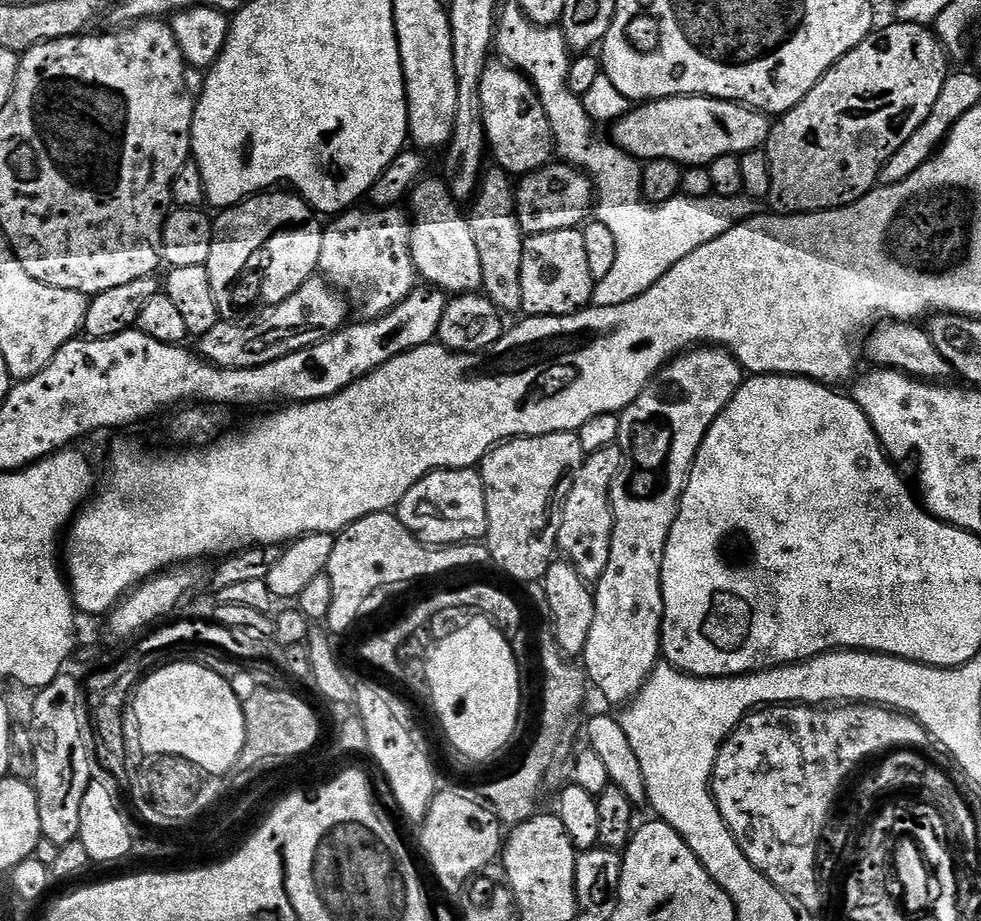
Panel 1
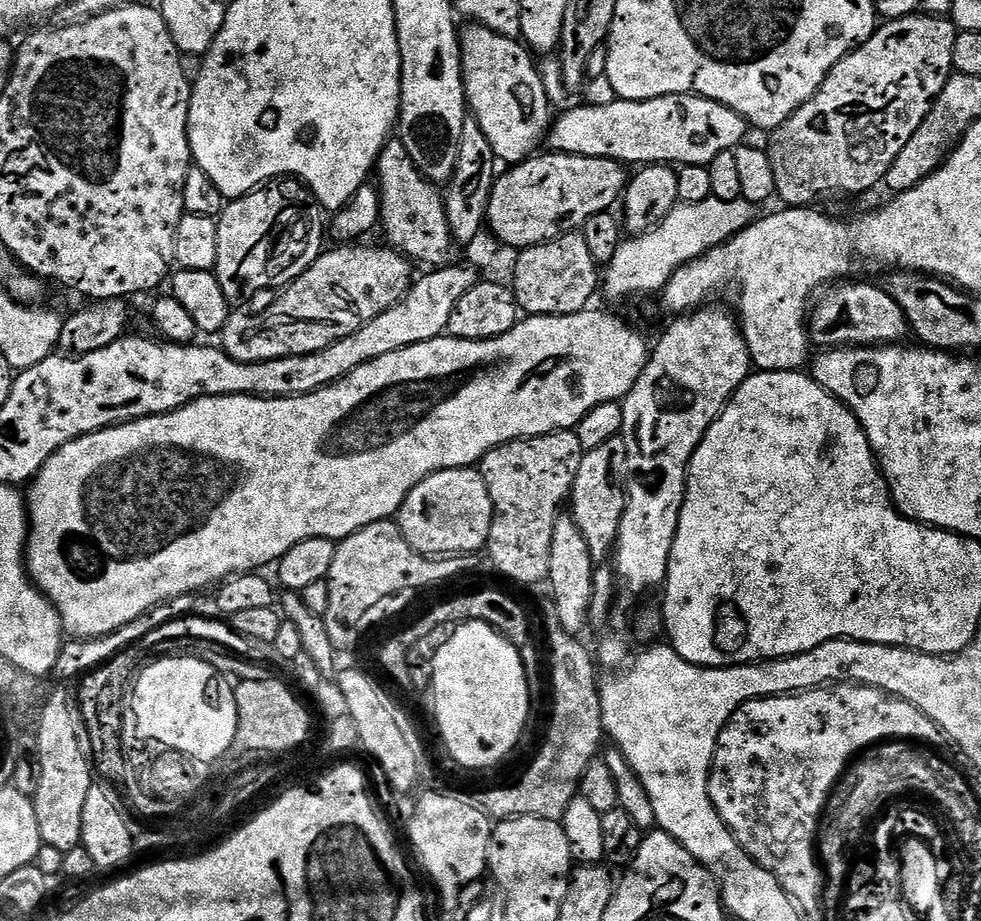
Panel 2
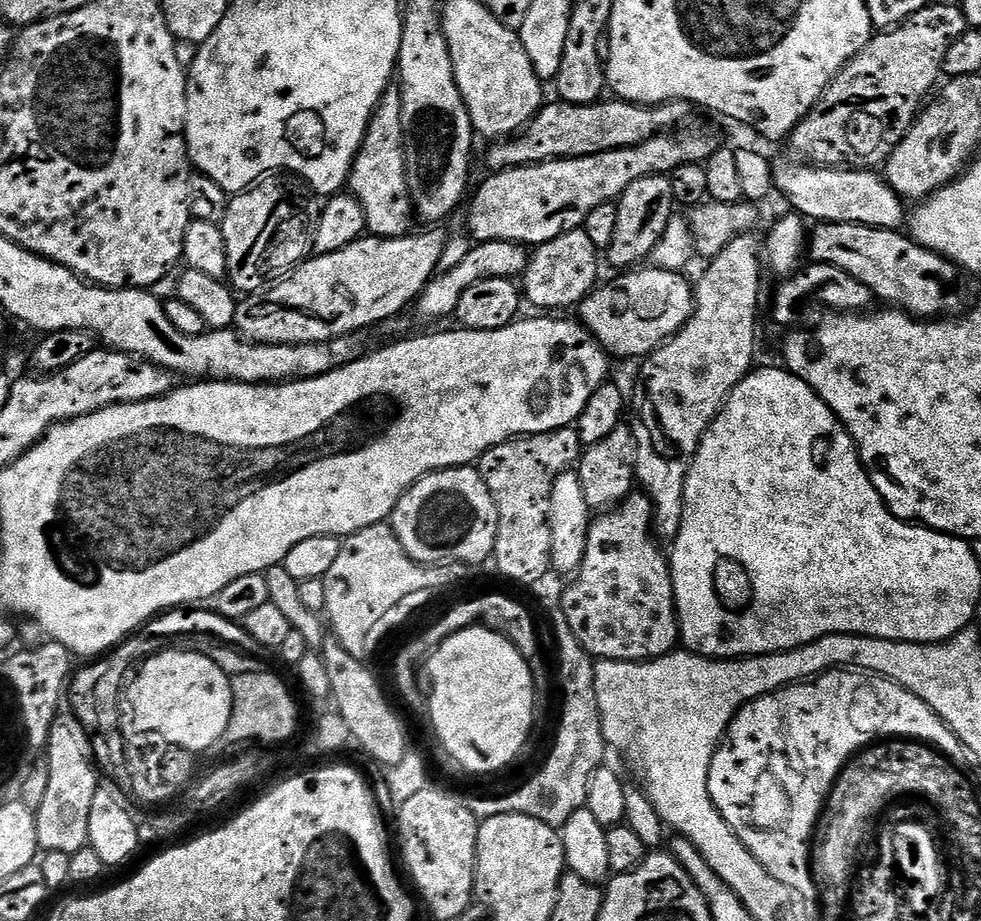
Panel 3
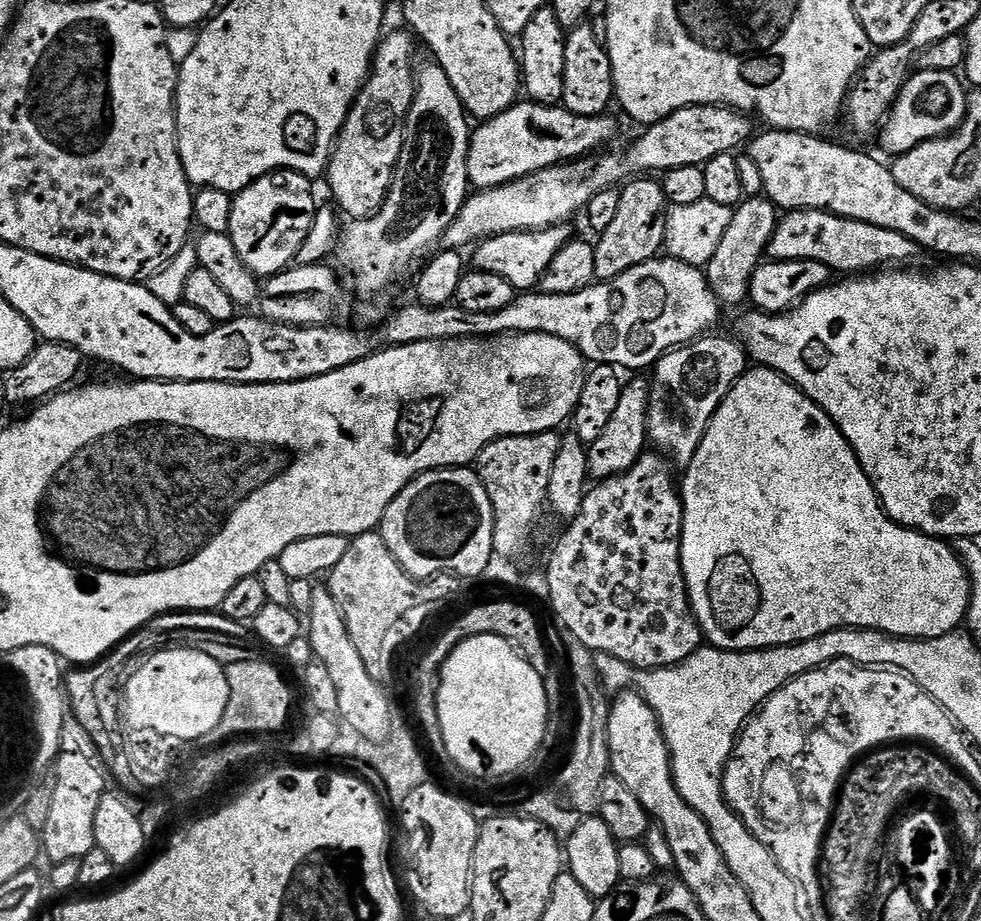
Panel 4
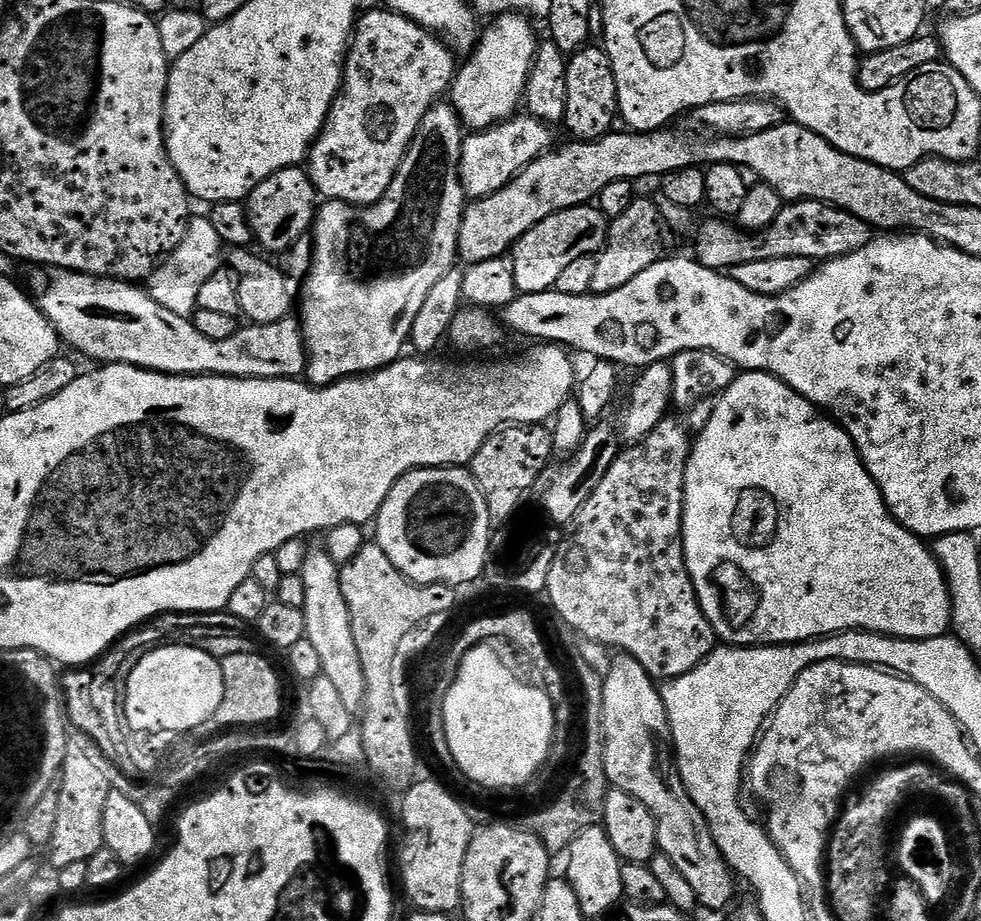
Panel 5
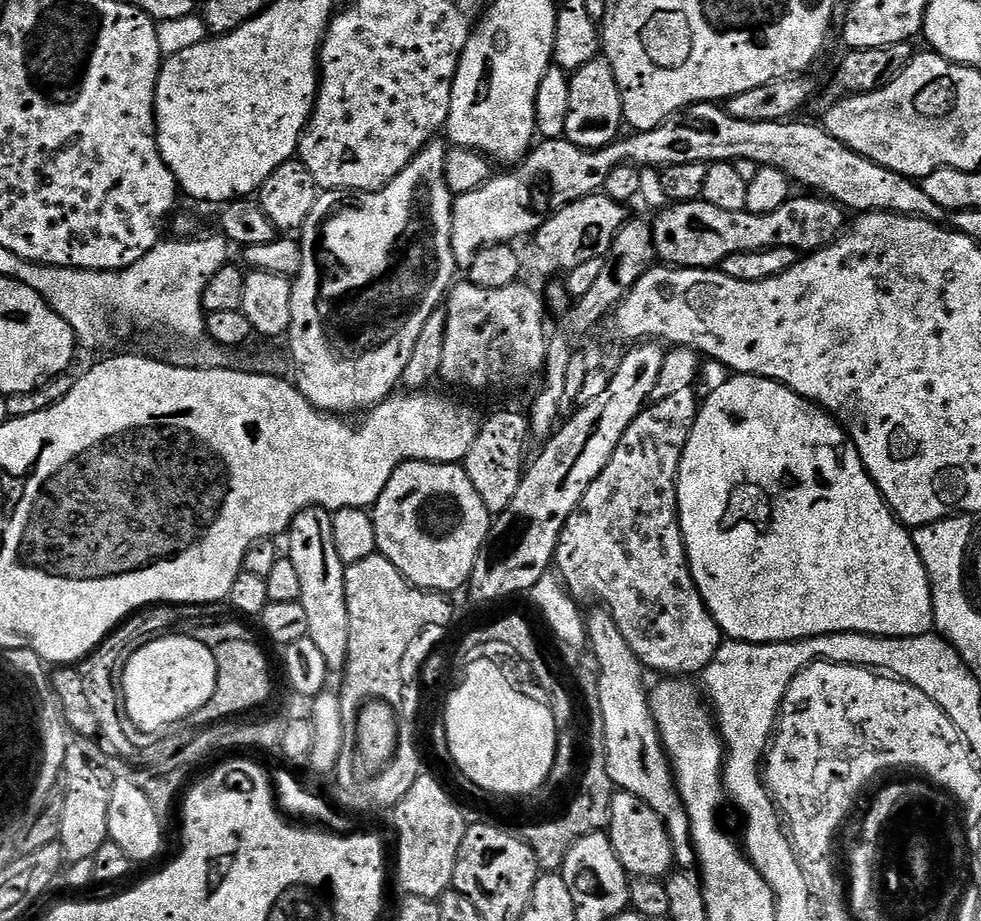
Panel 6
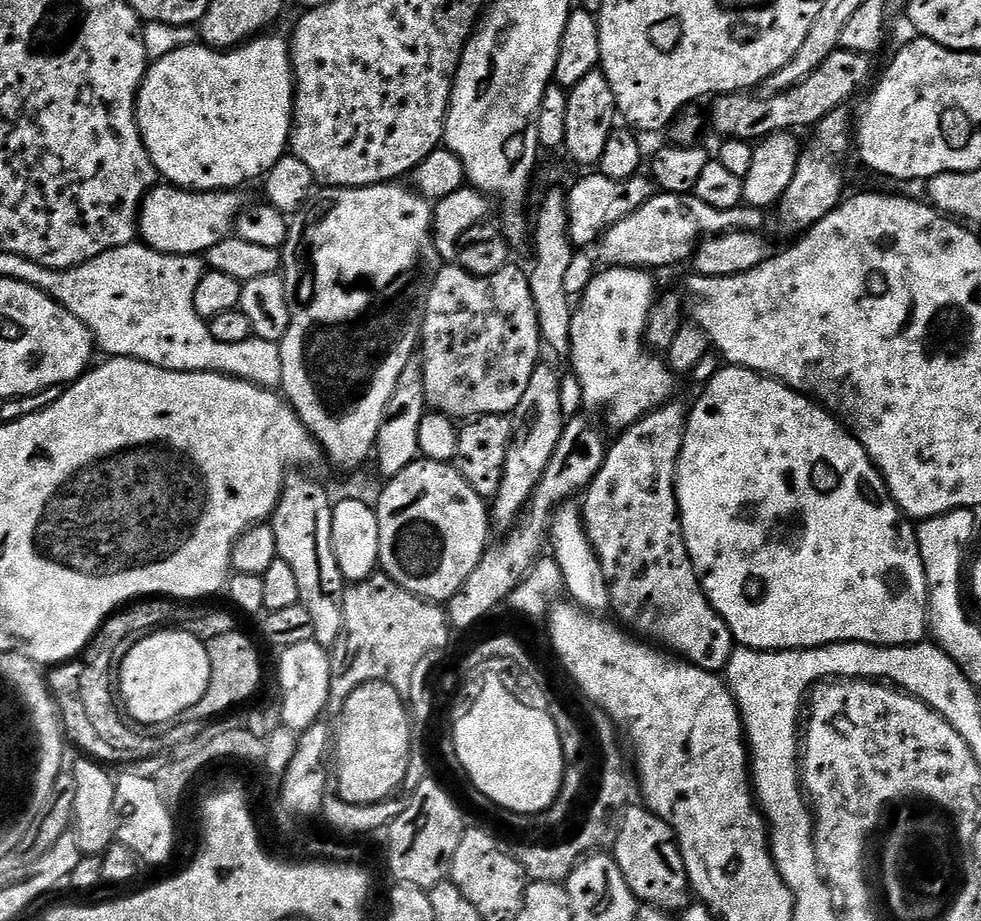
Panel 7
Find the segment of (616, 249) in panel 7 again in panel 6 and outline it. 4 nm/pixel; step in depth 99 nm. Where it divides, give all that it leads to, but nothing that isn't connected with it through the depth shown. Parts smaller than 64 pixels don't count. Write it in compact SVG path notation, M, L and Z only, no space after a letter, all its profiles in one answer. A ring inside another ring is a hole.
M804 194L808 196L796 196L793 195L786 202L782 202L782 206L778 206L778 210L770 210L769 212L750 212L738 210L718 210L718 206L710 206L710 202L706 202L703 198L699 200L691 200L690 202L682 202L681 204L669 203L667 208L663 208L655 213L655 216L651 221L652 226L652 246L657 257L660 256L665 265L675 266L678 268L711 268L715 269L717 266L723 265L723 262L730 254L740 254L742 252L761 252L766 248L792 248L798 254L807 254L810 252L815 252L817 248L824 248L825 245L831 243L844 231L846 227L846 216L845 209L841 208L835 200L831 198L825 198L820 194Z

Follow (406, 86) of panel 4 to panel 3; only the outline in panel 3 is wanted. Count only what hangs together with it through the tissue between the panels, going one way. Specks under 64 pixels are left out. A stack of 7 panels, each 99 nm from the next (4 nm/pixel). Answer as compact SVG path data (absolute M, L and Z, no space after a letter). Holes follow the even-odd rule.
M389 87L380 100L376 112L370 118L368 129L364 135L362 146L358 150L356 160L352 164L352 173L348 176L347 187L351 195L362 206L364 217L368 223L367 231L373 236L407 236L413 231L414 209L412 199L408 196L408 175L404 161L404 131L402 130L402 102L400 101L399 87Z

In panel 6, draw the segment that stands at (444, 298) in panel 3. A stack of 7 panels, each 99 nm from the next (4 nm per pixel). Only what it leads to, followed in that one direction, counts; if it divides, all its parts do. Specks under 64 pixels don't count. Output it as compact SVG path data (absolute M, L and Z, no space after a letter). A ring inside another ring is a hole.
M603 194L584 196L565 208L559 208L545 220L542 227L536 229L531 237L530 258L532 268L540 276L555 277L555 272L567 273L568 269L578 266L595 256L607 257L612 249L614 238L626 219L625 205L619 204Z

